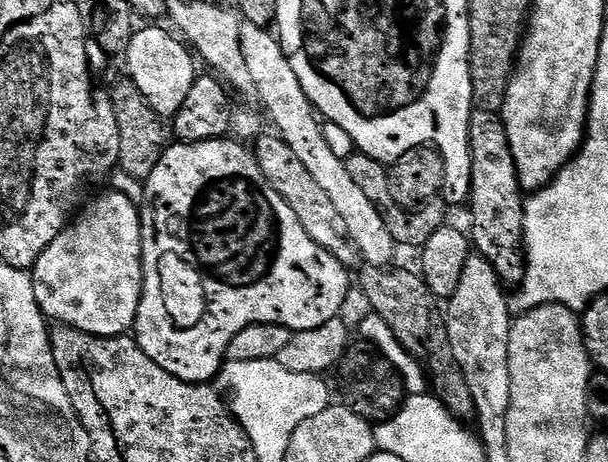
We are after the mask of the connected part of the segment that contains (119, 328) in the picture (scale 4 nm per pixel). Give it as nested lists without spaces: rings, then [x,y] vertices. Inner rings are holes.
[[[105,193],[87,201],[81,213],[64,227],[60,236],[44,248],[40,260],[36,260],[32,277],[36,304],[40,304],[47,319],[85,334],[116,338],[133,327],[142,299],[142,215],[128,196]]]

